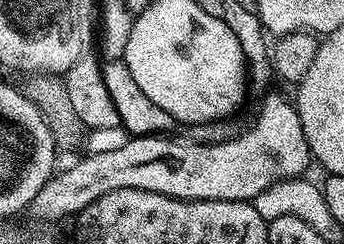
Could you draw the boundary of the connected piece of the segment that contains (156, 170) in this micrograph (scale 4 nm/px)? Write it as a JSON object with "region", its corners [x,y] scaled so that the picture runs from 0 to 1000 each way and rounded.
{"region":[[[788,369],[750,430],[753,463],[741,475],[741,512],[706,533],[672,578],[634,582],[631,594],[578,594],[535,586],[520,566],[491,570],[483,553],[413,553],[369,566],[349,607],[311,607],[302,623],[276,623],[195,693],[163,701],[137,742],[108,811],[84,844],[113,902],[172,902],[180,885],[215,893],[227,885],[259,828],[282,828],[294,795],[317,795],[328,779],[384,770],[387,779],[433,779],[445,795],[480,795],[506,820],[715,820],[738,824],[744,803],[782,779],[823,738],[852,738],[884,717],[892,684],[907,684],[910,643],[887,533],[875,516],[869,459],[855,422],[834,410],[805,369]]]}

